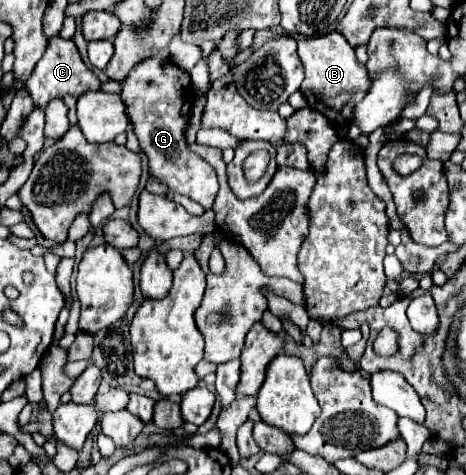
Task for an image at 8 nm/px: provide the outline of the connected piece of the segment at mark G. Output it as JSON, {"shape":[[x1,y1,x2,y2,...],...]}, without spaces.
{"shape":[[152,56,152,60,136,64,136,68,124,80,122,100,128,106,140,150,148,156,150,176,166,184,170,190,168,194,184,194,202,204,206,210,212,208,218,192,216,172,204,158,190,150,184,136,194,102,190,76,172,62,162,60,162,56]]}

